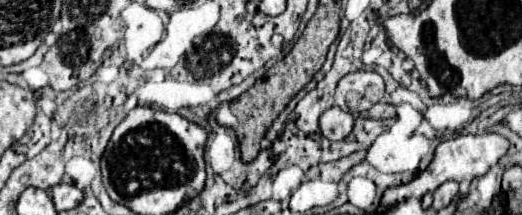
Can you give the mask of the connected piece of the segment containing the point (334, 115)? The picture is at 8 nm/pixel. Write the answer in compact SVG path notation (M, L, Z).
M330 107L320 117L320 131L330 141L342 141L350 135L354 127L354 115L348 111L342 111L340 107Z

